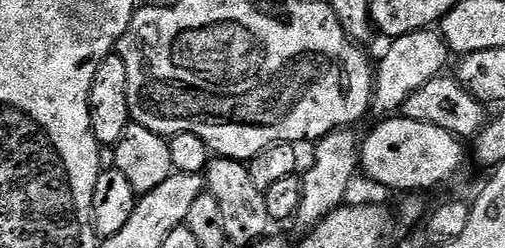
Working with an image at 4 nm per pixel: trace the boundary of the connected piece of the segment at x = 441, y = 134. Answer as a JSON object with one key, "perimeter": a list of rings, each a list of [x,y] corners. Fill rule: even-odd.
{"perimeter":[[[397,114],[394,115],[392,118],[385,118],[382,119],[385,120],[382,122],[382,124],[377,124],[374,126],[373,129],[370,130],[369,133],[366,134],[365,140],[364,136],[363,139],[360,141],[359,144],[359,168],[362,173],[366,172],[367,175],[370,176],[371,179],[374,180],[377,184],[382,184],[385,188],[394,188],[397,192],[409,192],[405,194],[413,194],[416,192],[413,192],[416,190],[416,188],[433,188],[436,186],[436,184],[441,184],[444,182],[444,180],[449,180],[452,178],[453,175],[456,174],[457,171],[461,168],[461,163],[464,162],[465,156],[467,160],[467,148],[465,145],[465,148],[460,139],[458,137],[454,136],[452,132],[448,132],[447,130],[443,130],[439,126],[435,126],[434,124],[429,123],[427,120],[410,120],[408,115],[405,114]]]}

